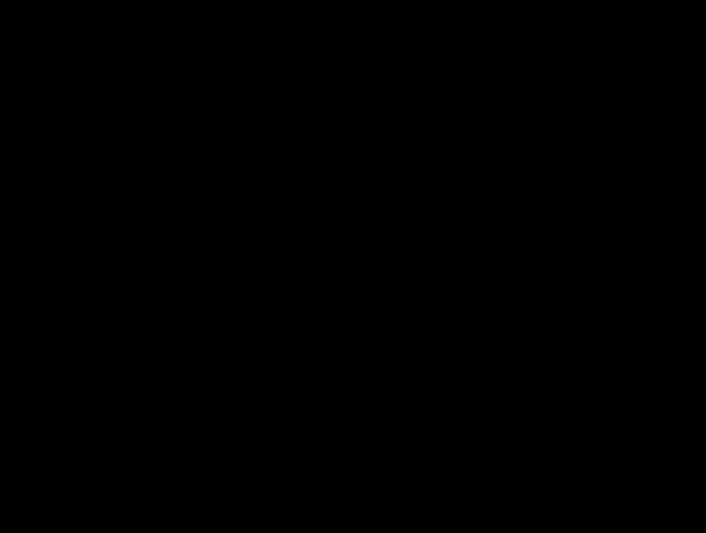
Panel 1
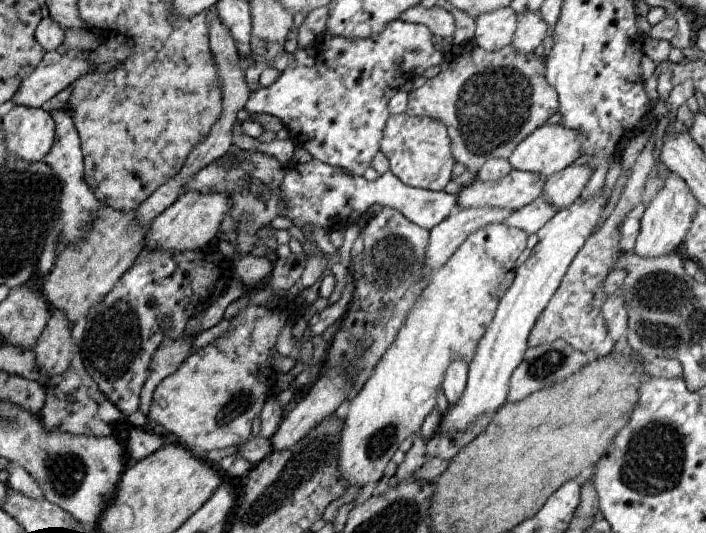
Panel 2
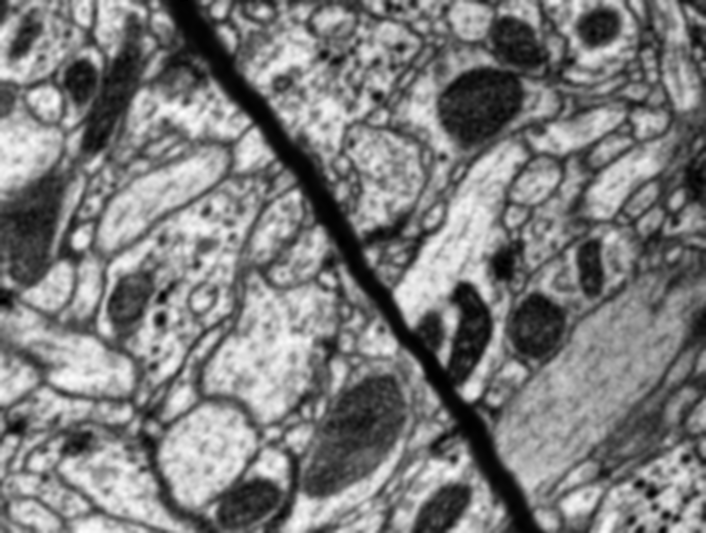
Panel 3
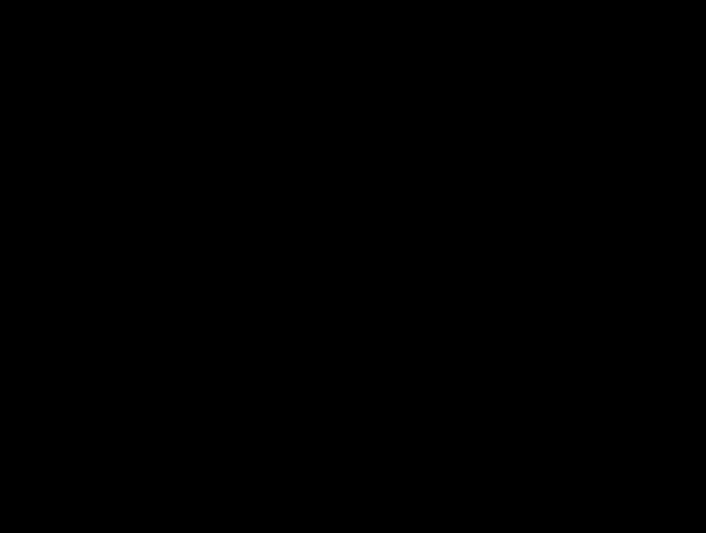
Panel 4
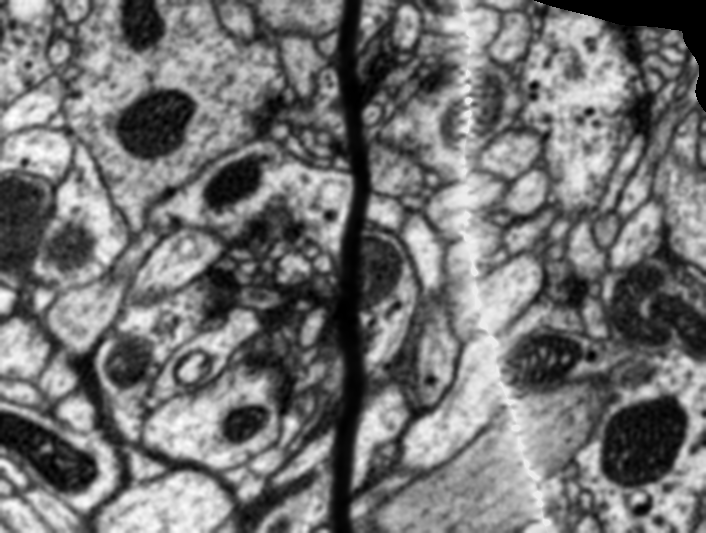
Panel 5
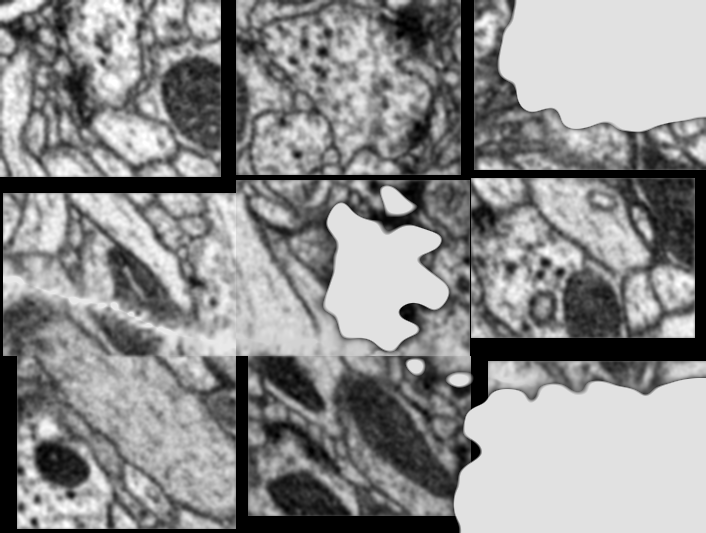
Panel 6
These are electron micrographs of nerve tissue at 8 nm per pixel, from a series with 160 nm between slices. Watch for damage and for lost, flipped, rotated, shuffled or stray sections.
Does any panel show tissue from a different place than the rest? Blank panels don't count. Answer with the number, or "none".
none

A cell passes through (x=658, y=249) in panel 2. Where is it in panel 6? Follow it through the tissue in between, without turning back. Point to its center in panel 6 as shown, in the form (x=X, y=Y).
(x=43, y=229)

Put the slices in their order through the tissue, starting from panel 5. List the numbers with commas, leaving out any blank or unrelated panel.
5, 2, 6, 3

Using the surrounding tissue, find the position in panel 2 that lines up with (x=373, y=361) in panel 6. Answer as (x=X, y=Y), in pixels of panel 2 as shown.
(x=335, y=381)

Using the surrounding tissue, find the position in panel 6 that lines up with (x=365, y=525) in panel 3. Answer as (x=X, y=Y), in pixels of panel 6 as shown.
(x=374, y=509)

